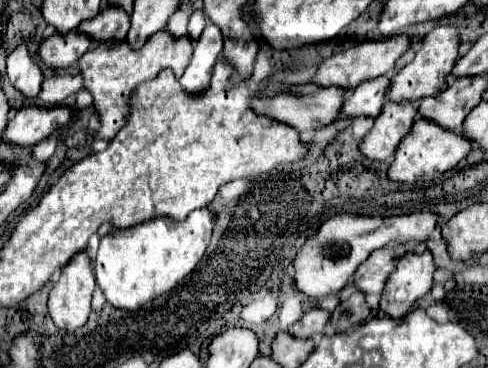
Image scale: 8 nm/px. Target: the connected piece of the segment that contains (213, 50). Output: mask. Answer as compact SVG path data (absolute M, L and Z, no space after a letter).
M209 23L201 33L201 37L197 39L191 63L187 65L183 77L179 79L185 91L189 91L191 95L197 95L209 85L215 59L221 55L221 51L223 51L221 31L217 29L217 25Z

